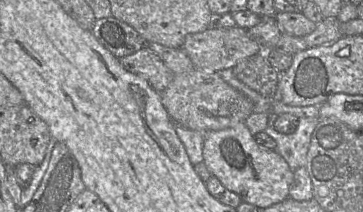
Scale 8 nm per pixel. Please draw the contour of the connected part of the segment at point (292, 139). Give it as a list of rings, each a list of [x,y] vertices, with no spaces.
[[[317,117],[300,118],[297,129],[291,134],[280,133],[273,126],[264,130],[276,141],[274,150],[285,159],[292,170],[306,167],[311,137],[319,121],[320,118]]]

